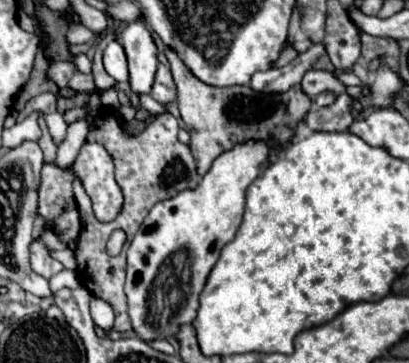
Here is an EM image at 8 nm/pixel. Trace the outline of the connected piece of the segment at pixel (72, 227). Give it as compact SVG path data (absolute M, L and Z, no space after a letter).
M67 211L59 219L55 219L55 233L63 243L69 243L81 229L81 219L77 211Z

